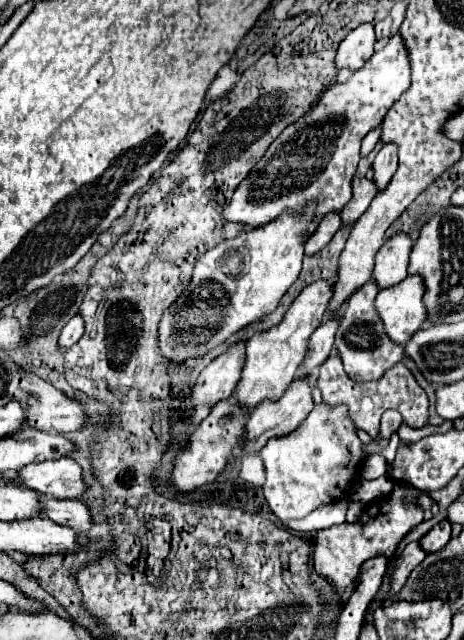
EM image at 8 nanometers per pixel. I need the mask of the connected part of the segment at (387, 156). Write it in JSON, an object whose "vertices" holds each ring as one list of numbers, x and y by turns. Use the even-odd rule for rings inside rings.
{"vertices":[[385,142,383,144,383,148,375,156,373,170,375,170,373,180,375,180,377,188,383,190,397,170,397,146,395,146,395,142]]}

